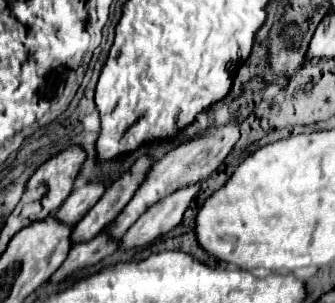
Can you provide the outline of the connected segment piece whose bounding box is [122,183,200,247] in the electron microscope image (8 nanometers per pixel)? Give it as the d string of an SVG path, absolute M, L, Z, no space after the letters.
M200 183L186 185L176 189L172 195L160 199L156 205L150 205L146 213L126 231L126 235L122 237L122 247L148 245L156 237L168 233L168 229L174 229L182 221L182 215L198 189Z

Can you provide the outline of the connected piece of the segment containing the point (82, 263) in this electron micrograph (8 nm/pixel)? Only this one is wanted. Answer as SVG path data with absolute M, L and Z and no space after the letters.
M102 229L96 237L92 237L88 241L80 241L72 247L72 253L64 261L64 265L56 271L56 275L52 275L52 281L58 283L66 275L70 275L82 267L90 267L94 263L100 263L104 257L112 255L118 247L120 247L120 239L114 239L112 235L106 233L106 229Z

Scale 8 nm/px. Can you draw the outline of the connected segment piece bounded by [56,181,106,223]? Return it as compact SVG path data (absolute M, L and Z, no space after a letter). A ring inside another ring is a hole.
M86 183L80 189L74 189L70 193L70 197L64 201L64 205L56 211L56 217L64 217L64 221L68 223L76 223L80 221L102 197L102 193L106 191L106 183Z

